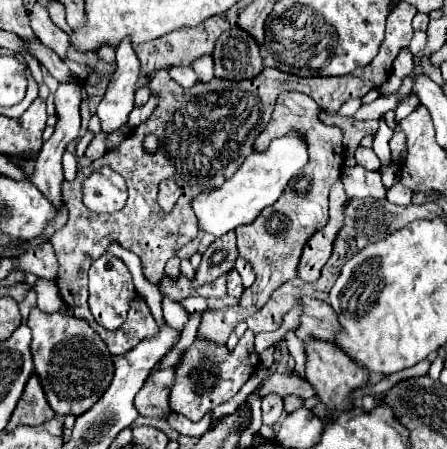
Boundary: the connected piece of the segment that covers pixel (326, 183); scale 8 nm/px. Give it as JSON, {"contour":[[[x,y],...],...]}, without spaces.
{"contour":[[[282,92],[278,96],[268,126],[254,140],[254,152],[264,150],[268,146],[268,140],[272,138],[288,136],[288,132],[300,132],[304,136],[308,144],[308,164],[300,170],[296,178],[288,182],[288,188],[284,188],[284,196],[280,196],[280,200],[276,200],[272,208],[264,208],[264,212],[260,212],[260,216],[252,224],[236,228],[238,252],[254,266],[256,280],[250,288],[244,290],[238,306],[208,310],[202,316],[202,324],[198,330],[200,338],[210,338],[218,344],[226,342],[238,322],[246,320],[256,310],[260,310],[278,286],[296,278],[296,264],[300,260],[306,240],[312,236],[312,232],[320,230],[328,220],[328,190],[340,178],[344,162],[342,130],[338,126],[322,124],[318,120],[318,104],[306,94]]]}

